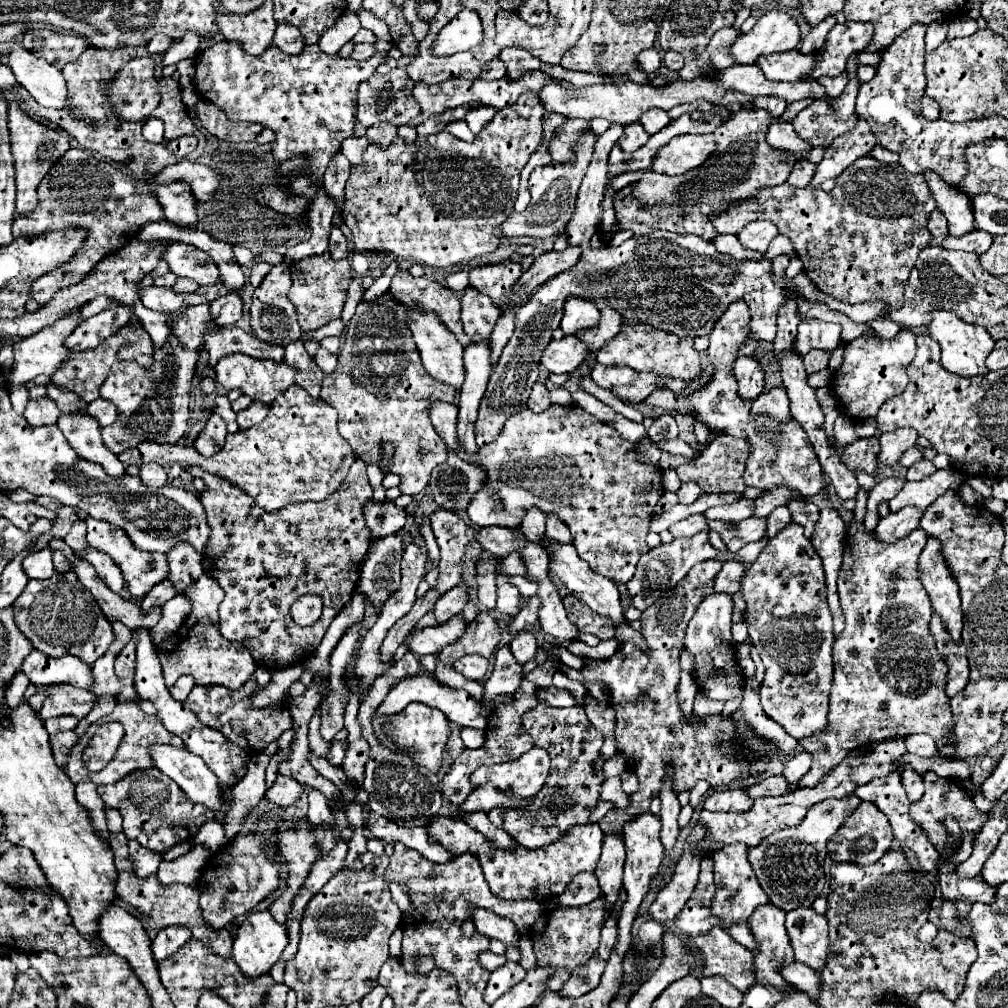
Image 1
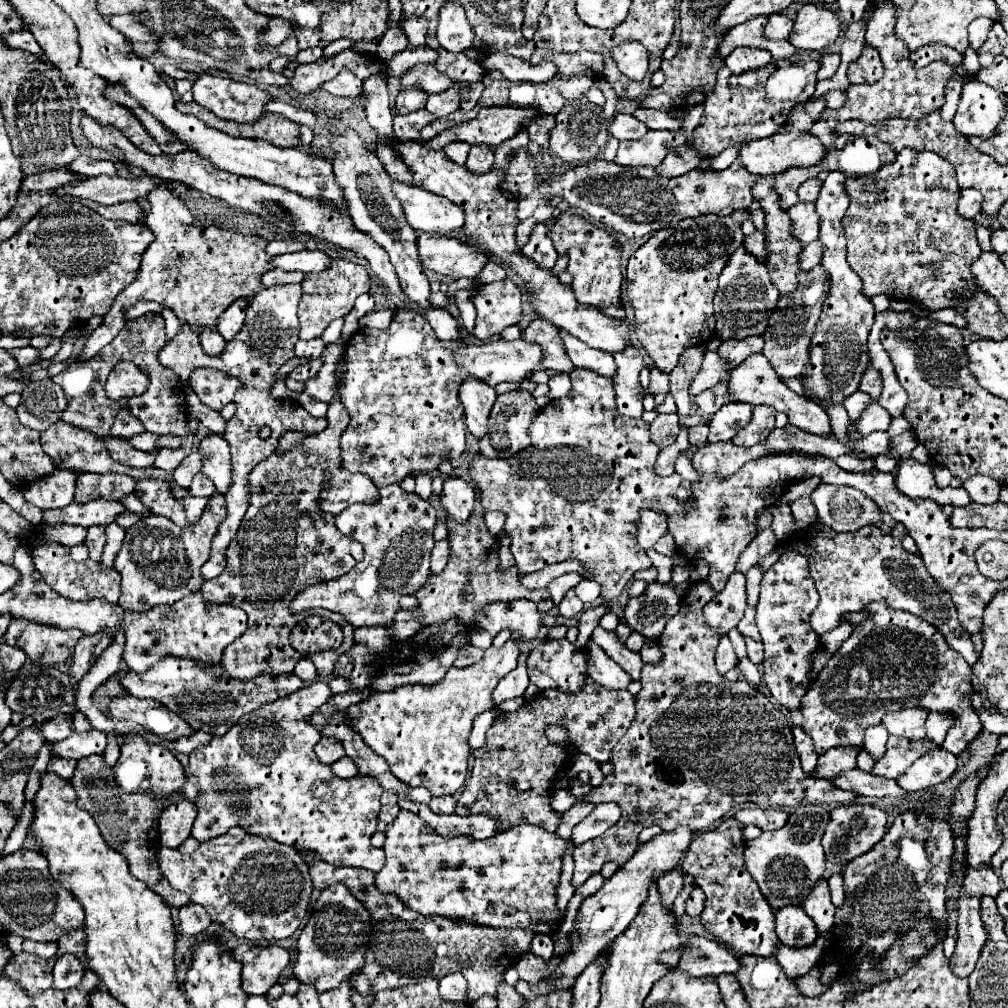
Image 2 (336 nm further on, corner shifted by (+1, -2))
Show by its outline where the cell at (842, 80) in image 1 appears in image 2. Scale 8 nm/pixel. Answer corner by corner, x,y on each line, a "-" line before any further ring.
824,54
820,56
820,70
818,70
818,80
828,80
834,76
836,68
840,64
840,54

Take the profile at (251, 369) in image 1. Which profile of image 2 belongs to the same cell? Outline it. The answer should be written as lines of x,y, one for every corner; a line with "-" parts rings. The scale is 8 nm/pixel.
214,328
212,330
198,330
198,338
200,338
200,344
202,344
204,352
210,354
210,356
220,354
224,350
224,346
226,346
224,338

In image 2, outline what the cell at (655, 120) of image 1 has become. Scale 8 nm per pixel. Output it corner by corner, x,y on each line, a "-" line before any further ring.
616,114
616,116
612,118
610,126
608,126
608,132
610,132
616,140
624,142
624,140
640,140
640,138
648,132
648,128
646,128
644,122
636,120
636,118
630,116
630,114

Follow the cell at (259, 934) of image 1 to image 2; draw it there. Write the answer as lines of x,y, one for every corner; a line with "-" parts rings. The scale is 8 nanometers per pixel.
252,946
242,956
242,986
250,996
264,996
280,978
290,954
280,946

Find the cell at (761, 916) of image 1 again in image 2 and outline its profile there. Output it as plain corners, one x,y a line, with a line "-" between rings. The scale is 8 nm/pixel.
786,906
776,912
776,934
782,944
792,948
812,946
818,938
816,924
800,906

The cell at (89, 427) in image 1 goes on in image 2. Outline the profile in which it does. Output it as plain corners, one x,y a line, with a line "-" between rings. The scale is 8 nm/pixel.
72,470
52,472
52,474
48,474
48,478
40,478
32,484
28,484
24,488
24,498
42,510
64,508
74,498
76,478
78,478
78,474

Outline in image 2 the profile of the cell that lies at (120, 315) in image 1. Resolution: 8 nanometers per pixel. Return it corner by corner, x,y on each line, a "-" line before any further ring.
32,346
12,348
12,350
8,350
8,352
10,352
10,356
18,362
18,366
30,366
30,364
34,364
34,360
36,360
36,356
38,356
38,350
32,348

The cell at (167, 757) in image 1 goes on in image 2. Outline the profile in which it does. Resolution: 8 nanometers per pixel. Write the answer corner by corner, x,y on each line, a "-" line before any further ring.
98,730
72,734
62,742
52,744
52,756
66,758
66,760
82,760
92,754
104,754
106,748
106,734

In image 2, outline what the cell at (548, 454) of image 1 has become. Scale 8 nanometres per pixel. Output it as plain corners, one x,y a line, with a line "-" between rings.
574,368
570,372
570,378
572,378
572,390
564,396
564,398
558,398
552,400
543,410
540,410
532,421
529,427
529,434
532,437
532,446
522,450
522,456
514,456
514,458
506,458
506,460
488,460
484,458
482,454
480,456
474,456
472,458
472,466
470,466
470,476
472,480
478,484
480,488
480,502
484,506
484,510
500,510
504,512
508,518
506,518
506,526
504,526
504,532
512,536
512,556
516,560
516,566
518,566
518,572
520,574
530,574
530,572
538,572
542,570
544,566
550,566
550,564
556,564
556,562
564,562
564,560
580,560
584,566
592,568
592,580
596,580
600,586
602,586
602,600
606,602
612,602
620,596
620,592
628,586
628,582
632,580
634,572
638,570
646,570
650,568
650,558
646,556
644,550
640,550
640,544
636,540
636,524
638,524
638,512
642,508
648,508
648,510
660,510
664,514
676,514
676,512
684,512
684,504
674,496
674,492
678,490
682,482
682,478
674,473
670,477
656,476
654,474
654,462
656,462
656,456
658,456
658,446
650,440
650,426
642,420
642,418
628,418
628,416
622,416
618,410
616,410
616,404
614,404
614,388
612,388
612,380
610,378
604,378
588,368

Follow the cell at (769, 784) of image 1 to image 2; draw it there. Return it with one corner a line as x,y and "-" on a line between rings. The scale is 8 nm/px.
838,746
824,752
818,758
818,768
812,776
816,778
834,778
846,770
856,768
856,758
862,746

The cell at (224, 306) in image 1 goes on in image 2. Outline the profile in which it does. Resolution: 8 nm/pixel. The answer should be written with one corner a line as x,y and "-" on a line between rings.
240,298
240,300
232,302
232,306
228,306
228,310
218,318
216,330
220,332
220,336
224,340
232,340
240,332
242,324
244,324
244,316
246,316
246,306
248,306
248,302
244,298

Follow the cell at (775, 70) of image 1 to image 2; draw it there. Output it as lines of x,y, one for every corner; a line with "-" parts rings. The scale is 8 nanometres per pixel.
736,48
730,52
730,56
724,60
726,66
734,74
742,74
748,70
756,70
760,66
766,66
772,60
772,54
762,48

